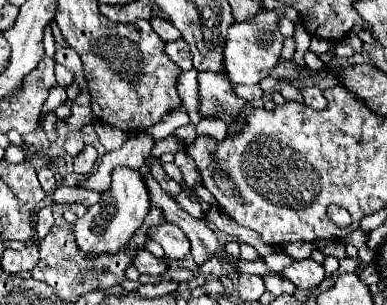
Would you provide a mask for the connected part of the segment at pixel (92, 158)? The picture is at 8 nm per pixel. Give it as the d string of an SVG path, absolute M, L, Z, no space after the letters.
M86 146L76 158L74 158L74 172L76 174L90 174L94 170L94 164L98 160L98 152L92 146Z

